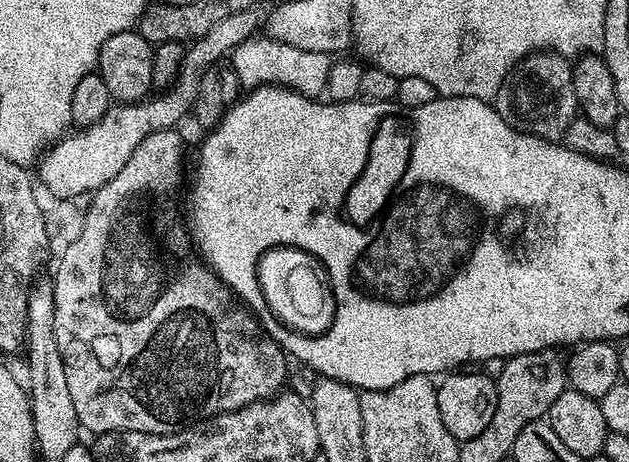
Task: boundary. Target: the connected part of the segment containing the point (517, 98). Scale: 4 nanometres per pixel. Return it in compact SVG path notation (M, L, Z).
M535 52L521 58L500 84L492 105L512 128L538 138L561 139L579 113L571 59L553 52Z

